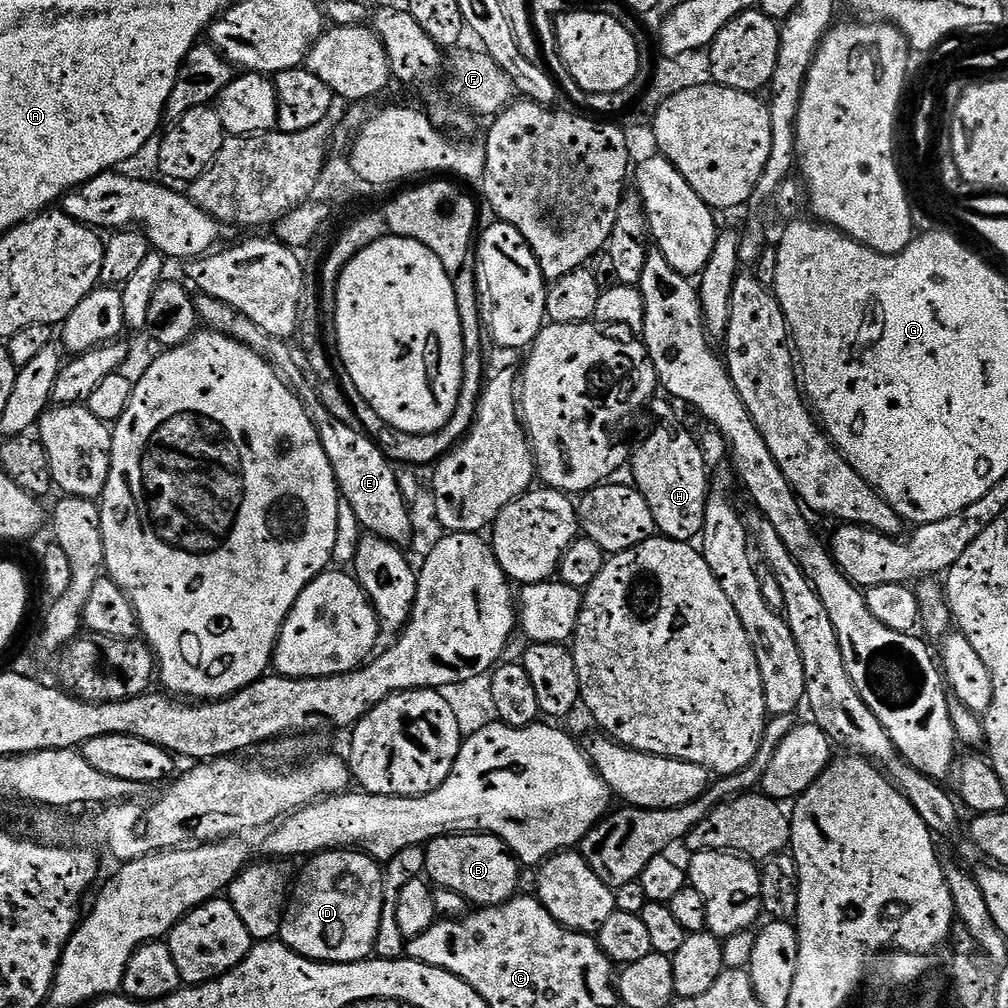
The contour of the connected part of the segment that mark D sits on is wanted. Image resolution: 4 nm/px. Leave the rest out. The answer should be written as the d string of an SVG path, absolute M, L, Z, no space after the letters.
M337 850L334 852L317 852L315 856L307 861L304 869L299 869L298 879L290 892L290 899L284 909L284 920L280 924L280 935L278 937L281 944L294 950L299 956L304 956L307 960L321 960L324 964L353 964L359 960L369 959L375 953L376 939L378 938L378 924L382 922L382 906L386 899L384 893L384 872L379 863L371 856L359 850Z

